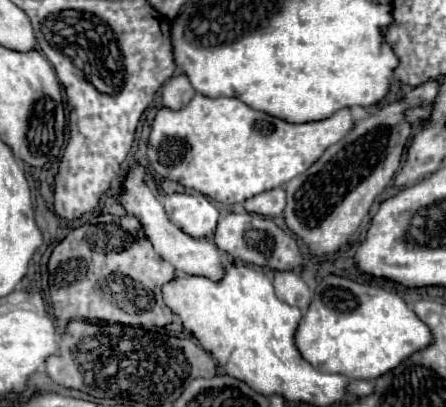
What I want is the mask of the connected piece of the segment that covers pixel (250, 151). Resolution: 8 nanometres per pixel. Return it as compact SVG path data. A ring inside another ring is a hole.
M196 93L184 109L172 111L168 107L162 107L156 113L152 121L152 129L150 129L150 139L148 139L150 145L146 149L146 155L152 169L164 179L178 181L186 189L198 191L220 203L244 203L246 199L266 189L274 189L278 185L282 187L284 183L294 179L298 173L304 173L330 145L334 145L334 141L340 141L342 137L346 137L352 123L354 119L352 119L350 109L340 109L332 117L322 119L322 121L294 125L282 119L276 119L268 113L250 109L246 103L242 103L236 97L212 99L212 97Z

